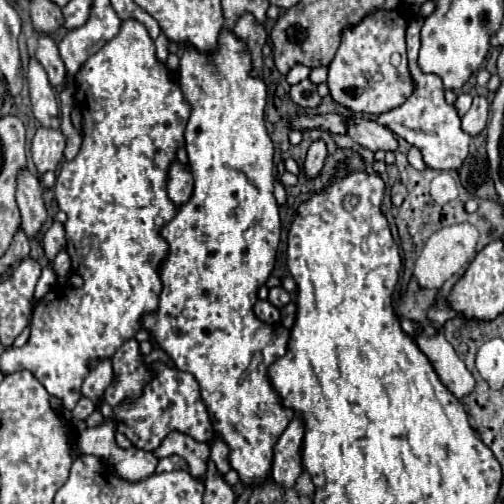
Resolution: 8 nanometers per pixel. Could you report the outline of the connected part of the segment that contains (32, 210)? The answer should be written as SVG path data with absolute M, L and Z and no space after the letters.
M21 169L17 177L17 205L21 211L21 227L25 235L31 239L41 229L47 213L41 199L39 179L29 171Z

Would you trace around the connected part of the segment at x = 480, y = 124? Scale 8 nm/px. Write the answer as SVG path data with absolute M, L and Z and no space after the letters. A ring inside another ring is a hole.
M475 95L471 109L463 115L463 131L469 133L471 137L481 133L487 123L487 113L489 113L487 99L483 95Z

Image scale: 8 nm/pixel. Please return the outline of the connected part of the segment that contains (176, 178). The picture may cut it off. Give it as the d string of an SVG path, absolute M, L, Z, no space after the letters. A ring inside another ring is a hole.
M175 161L171 165L171 169L169 169L169 185L167 185L167 191L169 191L169 199L177 207L185 205L191 199L191 193L193 193L193 177L191 177L191 173L179 161Z

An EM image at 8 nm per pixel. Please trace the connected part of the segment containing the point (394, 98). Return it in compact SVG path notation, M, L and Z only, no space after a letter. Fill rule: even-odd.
M403 9L395 11L375 11L373 15L365 17L359 25L345 29L341 35L341 45L329 63L329 79L327 85L331 89L331 97L347 107L351 113L367 113L367 115L381 115L391 111L407 101L413 93L413 81L407 69L407 55L405 55L405 29L409 25L409 15ZM391 53L401 53L401 67L393 67L389 63Z

